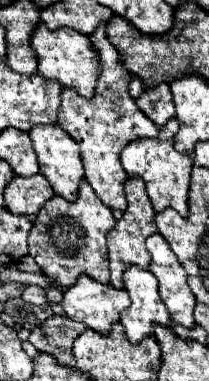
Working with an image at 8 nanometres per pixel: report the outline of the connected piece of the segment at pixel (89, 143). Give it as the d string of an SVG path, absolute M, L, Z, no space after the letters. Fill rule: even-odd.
M100 26L92 36L92 44L96 46L100 54L100 66L102 74L96 84L96 94L94 98L86 100L80 98L74 90L64 88L62 90L62 104L58 110L58 126L70 134L70 138L80 146L82 150L82 162L86 168L86 180L96 192L96 196L114 210L126 210L128 202L124 196L124 182L126 182L126 172L120 164L120 152L126 144L138 138L154 138L158 136L160 128L146 118L136 106L136 100L130 100L128 94L128 82L132 80L130 72L122 66L118 50L110 44L106 38L106 26Z

